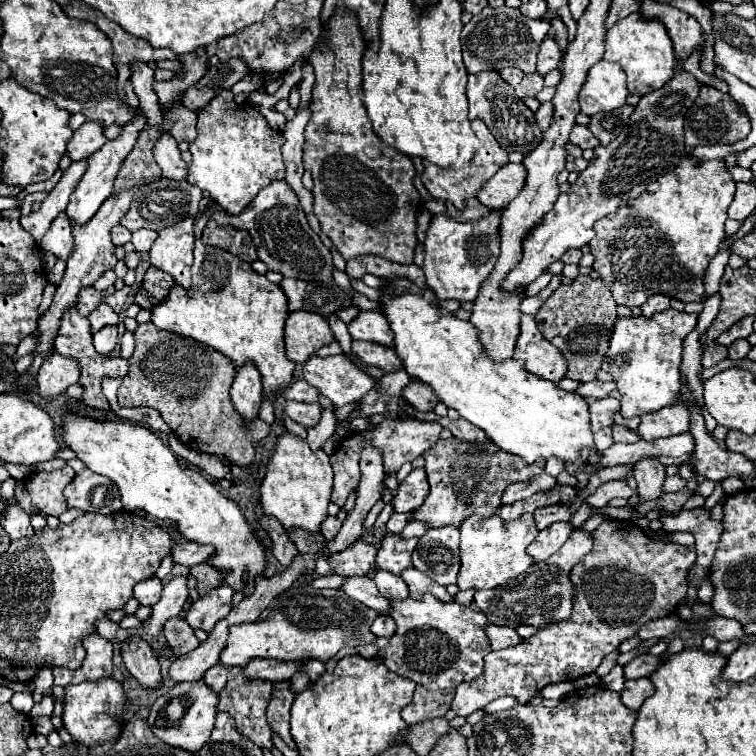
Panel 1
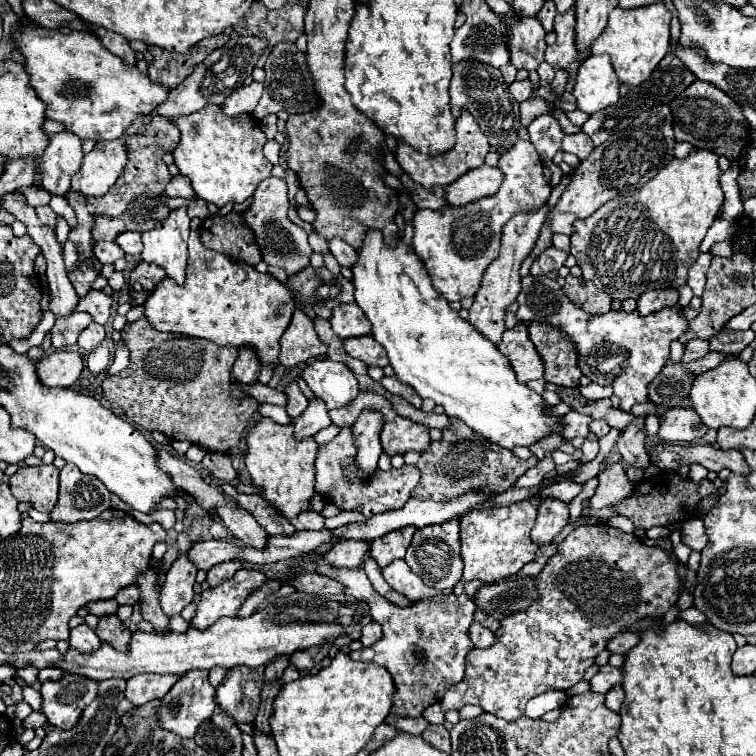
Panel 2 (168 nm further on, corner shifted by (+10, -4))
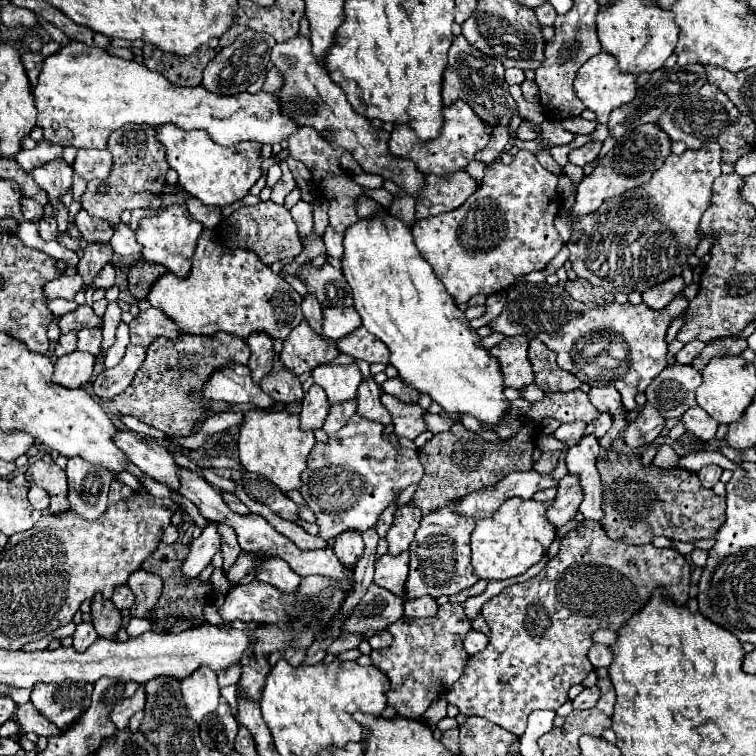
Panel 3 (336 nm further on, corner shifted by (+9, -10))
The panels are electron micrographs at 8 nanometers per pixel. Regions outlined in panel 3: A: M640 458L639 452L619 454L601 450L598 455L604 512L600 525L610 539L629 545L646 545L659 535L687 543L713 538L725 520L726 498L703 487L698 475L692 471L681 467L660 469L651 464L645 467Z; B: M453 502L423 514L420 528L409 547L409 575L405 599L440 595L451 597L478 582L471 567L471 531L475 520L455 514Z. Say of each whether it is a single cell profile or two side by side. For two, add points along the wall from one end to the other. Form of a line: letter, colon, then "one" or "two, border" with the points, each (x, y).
A: one
B: one

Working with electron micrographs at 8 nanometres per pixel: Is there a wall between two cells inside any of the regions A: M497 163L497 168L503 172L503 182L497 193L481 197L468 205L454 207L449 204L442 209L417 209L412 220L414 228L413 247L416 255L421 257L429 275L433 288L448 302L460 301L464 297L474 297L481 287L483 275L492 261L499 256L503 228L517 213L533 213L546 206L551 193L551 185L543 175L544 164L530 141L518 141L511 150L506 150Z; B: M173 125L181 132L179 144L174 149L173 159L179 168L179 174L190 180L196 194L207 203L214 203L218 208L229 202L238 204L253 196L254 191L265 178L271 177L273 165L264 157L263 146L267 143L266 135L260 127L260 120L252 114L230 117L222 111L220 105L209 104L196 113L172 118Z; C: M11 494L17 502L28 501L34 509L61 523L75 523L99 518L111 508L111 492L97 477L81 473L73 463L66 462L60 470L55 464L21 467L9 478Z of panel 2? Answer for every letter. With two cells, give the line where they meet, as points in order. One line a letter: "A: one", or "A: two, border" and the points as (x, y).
A: one
B: one
C: two, border (60, 470), (57, 500), (49, 516)

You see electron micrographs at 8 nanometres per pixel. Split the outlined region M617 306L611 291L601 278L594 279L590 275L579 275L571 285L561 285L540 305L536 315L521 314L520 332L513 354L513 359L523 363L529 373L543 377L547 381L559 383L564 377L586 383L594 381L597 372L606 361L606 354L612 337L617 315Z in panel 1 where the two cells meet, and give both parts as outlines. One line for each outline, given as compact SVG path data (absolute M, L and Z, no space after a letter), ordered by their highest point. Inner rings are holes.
M579 275L571 285L561 285L540 305L534 315L537 327L543 337L567 359L567 377L580 383L594 381L606 361L614 323L618 317L617 306L601 278L594 279L590 275Z
M521 314L519 338L513 359L521 361L529 373L547 381L559 383L566 377L567 359L543 337L534 315Z

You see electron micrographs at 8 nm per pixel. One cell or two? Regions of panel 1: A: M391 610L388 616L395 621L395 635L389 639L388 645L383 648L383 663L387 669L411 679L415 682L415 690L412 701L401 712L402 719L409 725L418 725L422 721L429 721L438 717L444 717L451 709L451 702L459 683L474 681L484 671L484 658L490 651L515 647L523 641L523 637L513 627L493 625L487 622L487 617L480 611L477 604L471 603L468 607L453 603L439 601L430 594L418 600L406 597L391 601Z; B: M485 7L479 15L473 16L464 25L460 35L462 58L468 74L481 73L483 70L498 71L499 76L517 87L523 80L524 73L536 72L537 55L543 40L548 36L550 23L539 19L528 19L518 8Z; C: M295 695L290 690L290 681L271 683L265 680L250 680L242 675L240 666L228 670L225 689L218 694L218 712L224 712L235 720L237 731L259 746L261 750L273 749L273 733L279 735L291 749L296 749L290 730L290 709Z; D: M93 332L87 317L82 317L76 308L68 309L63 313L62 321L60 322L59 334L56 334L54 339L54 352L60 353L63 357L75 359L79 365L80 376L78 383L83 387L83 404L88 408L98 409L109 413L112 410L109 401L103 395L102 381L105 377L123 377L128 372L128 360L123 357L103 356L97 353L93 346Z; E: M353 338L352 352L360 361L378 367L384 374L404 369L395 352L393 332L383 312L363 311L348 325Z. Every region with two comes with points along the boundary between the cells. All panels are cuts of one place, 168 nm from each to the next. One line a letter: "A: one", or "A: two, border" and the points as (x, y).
A: two, border (488, 623), (484, 631), (491, 650)
B: two, border (498, 71), (504, 66), (514, 66), (523, 73)
C: two, border (274, 684), (265, 710), (266, 721), (273, 732)
D: one
E: two, border (353, 340), (377, 342), (393, 348)

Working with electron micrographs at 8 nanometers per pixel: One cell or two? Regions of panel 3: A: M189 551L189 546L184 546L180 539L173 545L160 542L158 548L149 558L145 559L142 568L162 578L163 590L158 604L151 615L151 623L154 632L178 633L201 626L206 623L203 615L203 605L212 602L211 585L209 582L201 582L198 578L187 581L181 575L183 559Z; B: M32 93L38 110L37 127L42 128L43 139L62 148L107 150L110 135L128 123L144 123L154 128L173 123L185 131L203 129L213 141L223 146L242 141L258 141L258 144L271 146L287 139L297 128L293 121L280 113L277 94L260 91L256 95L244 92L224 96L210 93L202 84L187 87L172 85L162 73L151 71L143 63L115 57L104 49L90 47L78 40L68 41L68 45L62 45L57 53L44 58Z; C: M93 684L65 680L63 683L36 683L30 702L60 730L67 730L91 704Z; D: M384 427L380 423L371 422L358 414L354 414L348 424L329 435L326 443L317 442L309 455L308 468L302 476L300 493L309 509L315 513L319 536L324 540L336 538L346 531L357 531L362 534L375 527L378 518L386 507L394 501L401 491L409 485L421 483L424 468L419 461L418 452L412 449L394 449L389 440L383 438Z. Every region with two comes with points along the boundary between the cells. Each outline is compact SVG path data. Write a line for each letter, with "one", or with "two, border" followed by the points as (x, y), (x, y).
A: one
B: one
C: one
D: one

